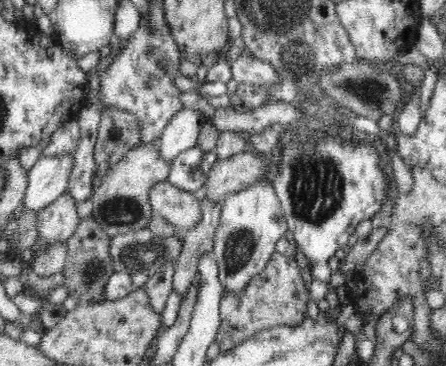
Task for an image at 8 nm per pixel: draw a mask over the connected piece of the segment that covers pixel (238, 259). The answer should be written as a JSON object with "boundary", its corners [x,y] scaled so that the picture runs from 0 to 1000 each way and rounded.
{"boundary":[[[605,492],[563,503],[552,519],[511,533],[496,560],[475,697],[487,713],[489,760],[500,787],[500,814],[507,814],[545,795],[596,732],[617,686],[619,661],[641,645],[648,623],[628,544]]]}

